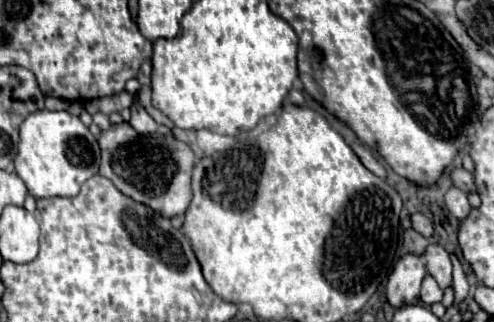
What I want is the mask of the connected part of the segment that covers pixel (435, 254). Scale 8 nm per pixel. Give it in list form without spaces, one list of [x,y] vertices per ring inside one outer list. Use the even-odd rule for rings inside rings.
[[[430,245],[424,253],[426,269],[430,269],[430,275],[436,279],[440,289],[446,289],[452,285],[452,263],[442,245]]]

